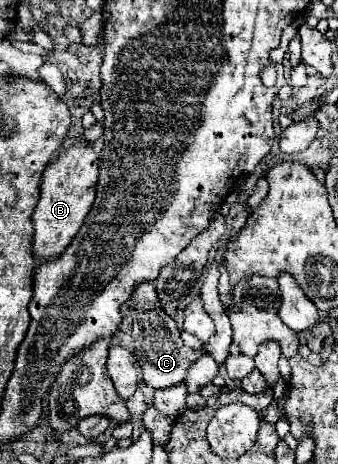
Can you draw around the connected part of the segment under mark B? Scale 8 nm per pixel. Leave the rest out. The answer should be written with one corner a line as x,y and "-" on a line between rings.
86,141
72,145
66,153
60,153
58,159
46,167
40,183
40,199
32,213
32,225
34,225
32,253
38,265
46,263
46,259
56,259
56,255
70,245
70,241
82,227
84,217
88,215
94,203
96,181
98,181
98,155

